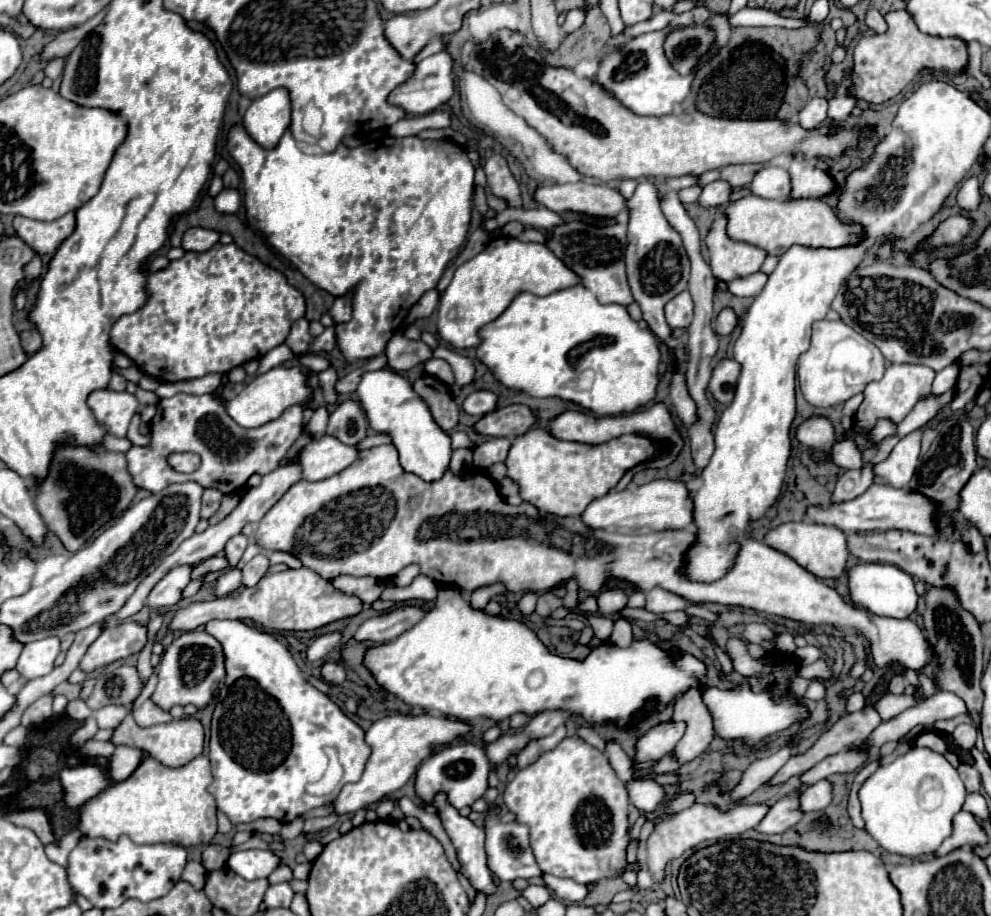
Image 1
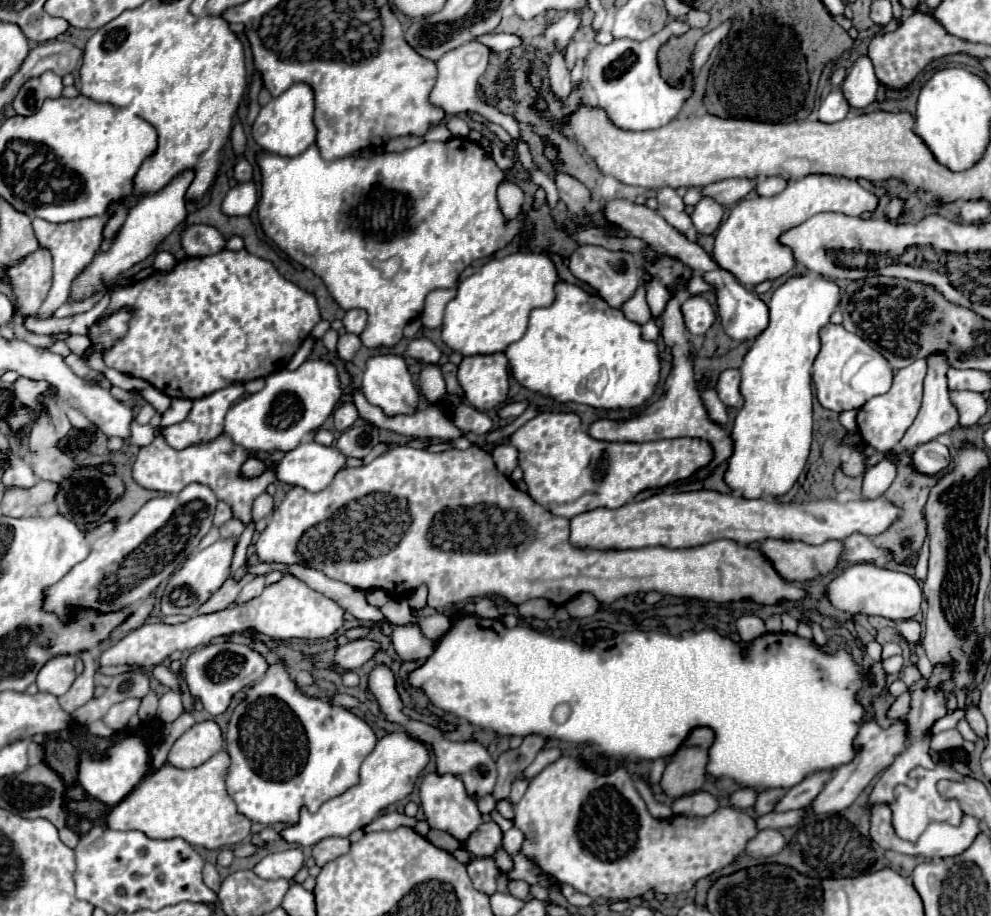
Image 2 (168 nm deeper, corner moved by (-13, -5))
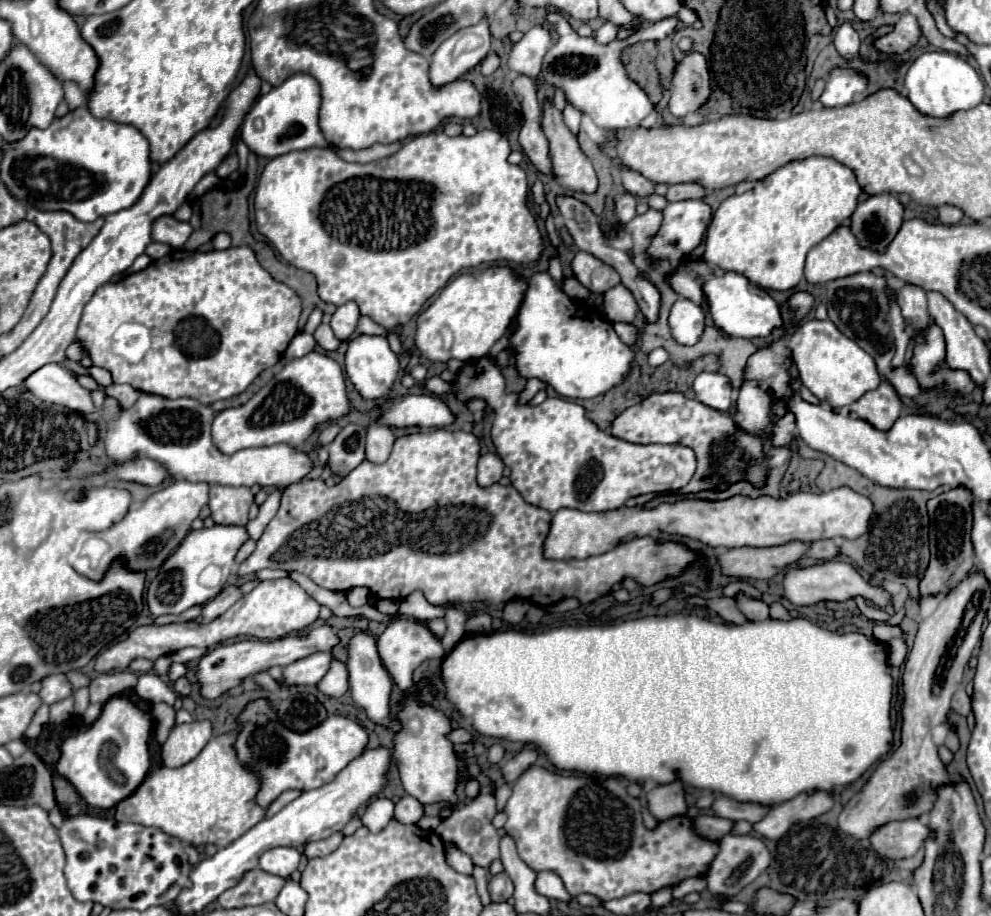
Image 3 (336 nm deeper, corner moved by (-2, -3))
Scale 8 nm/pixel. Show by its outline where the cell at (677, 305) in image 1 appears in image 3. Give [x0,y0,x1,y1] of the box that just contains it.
[669,298,705,346]

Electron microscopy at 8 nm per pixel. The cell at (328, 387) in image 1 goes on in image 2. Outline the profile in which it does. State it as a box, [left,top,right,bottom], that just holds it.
[334,404,358,432]

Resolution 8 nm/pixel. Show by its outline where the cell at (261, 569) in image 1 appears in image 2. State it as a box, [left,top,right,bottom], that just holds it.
[234,576,266,604]

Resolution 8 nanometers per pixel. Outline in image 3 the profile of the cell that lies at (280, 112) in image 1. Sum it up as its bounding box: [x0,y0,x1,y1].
[240,74,327,158]

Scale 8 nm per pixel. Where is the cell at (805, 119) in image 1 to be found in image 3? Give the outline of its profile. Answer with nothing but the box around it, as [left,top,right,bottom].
[819,68,867,108]

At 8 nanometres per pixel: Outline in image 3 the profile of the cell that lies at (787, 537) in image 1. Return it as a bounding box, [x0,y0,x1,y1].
[719,542,809,578]

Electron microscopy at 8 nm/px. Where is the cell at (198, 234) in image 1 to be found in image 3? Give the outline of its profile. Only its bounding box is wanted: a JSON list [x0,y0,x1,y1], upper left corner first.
[153,216,193,248]

